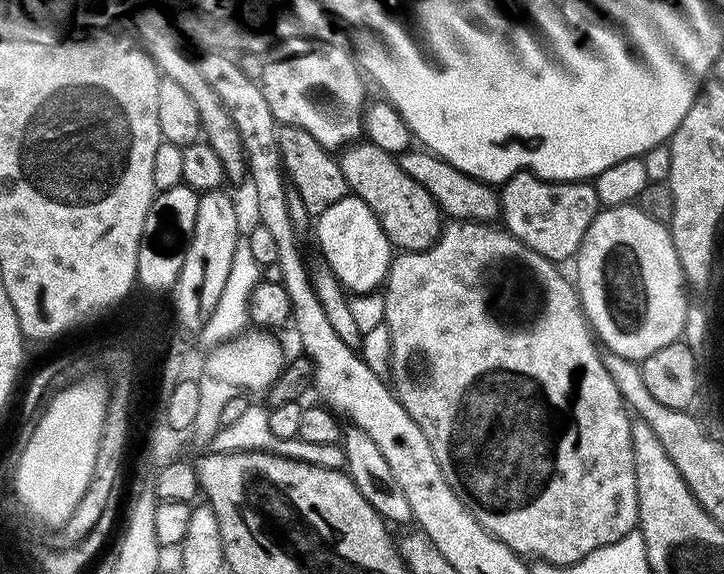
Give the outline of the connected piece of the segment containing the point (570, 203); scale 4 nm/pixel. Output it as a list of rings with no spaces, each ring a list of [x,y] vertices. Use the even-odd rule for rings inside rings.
[[[532,172],[514,174],[502,187],[500,193],[500,216],[503,227],[518,242],[530,246],[542,258],[553,262],[571,261],[580,250],[590,222],[602,206],[598,202],[596,185],[583,180],[544,180]]]

